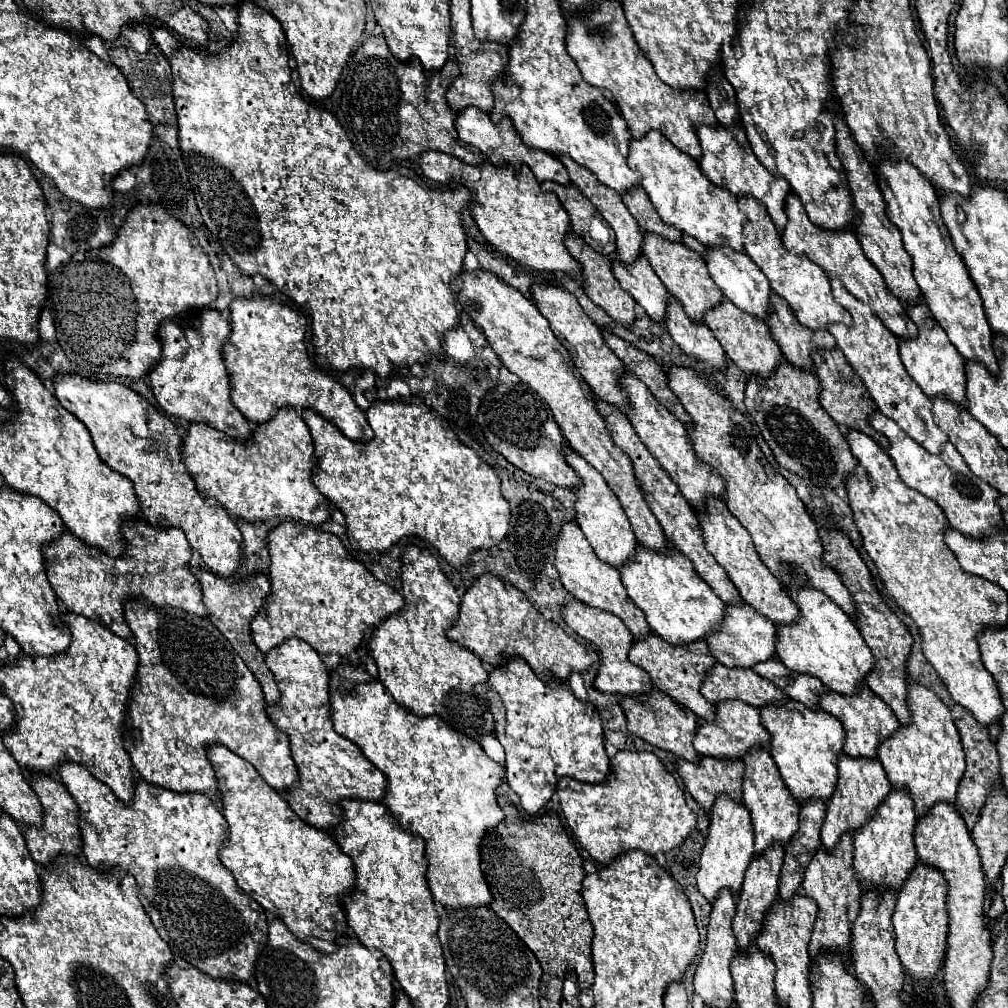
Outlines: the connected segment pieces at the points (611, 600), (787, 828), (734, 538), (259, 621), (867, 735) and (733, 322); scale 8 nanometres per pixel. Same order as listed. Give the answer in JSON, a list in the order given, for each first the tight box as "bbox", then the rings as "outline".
[{"bbox":[556,523,650,641],"outline":[[[566,523],[562,527],[562,533],[556,543],[556,569],[560,573],[562,585],[566,587],[566,591],[570,595],[574,595],[576,601],[602,609],[602,611],[608,611],[608,613],[614,613],[616,617],[620,617],[624,621],[624,625],[630,629],[630,633],[634,635],[636,641],[642,641],[650,635],[650,625],[644,619],[644,613],[628,597],[628,593],[620,581],[620,571],[596,557],[588,539],[584,537],[582,529],[576,523]]]},{"bbox":[744,749,800,855],"outline":[[[768,749],[752,751],[750,755],[746,755],[744,765],[746,765],[746,771],[744,771],[744,805],[752,817],[752,827],[754,827],[754,835],[756,835],[756,843],[754,843],[756,855],[762,855],[768,847],[772,847],[776,843],[786,847],[800,827],[800,819],[798,819],[800,805],[792,799],[790,791],[786,789],[786,785],[780,777],[780,771],[778,771],[774,759],[770,757]]]},{"bbox":[698,499,800,625],"outline":[[[708,499],[706,513],[698,515],[700,527],[704,529],[704,539],[706,539],[706,549],[722,563],[726,573],[730,575],[732,583],[738,587],[742,599],[754,607],[760,615],[768,617],[774,625],[792,625],[800,617],[800,609],[790,597],[788,589],[768,571],[768,567],[762,563],[758,557],[750,533],[744,529],[744,525],[726,509],[726,505],[718,499]]]},{"bbox":[252,521,404,657],"outline":[[[284,521],[270,531],[268,549],[272,595],[268,599],[268,605],[264,605],[264,609],[256,615],[252,623],[252,637],[262,653],[280,647],[290,637],[298,637],[322,655],[338,653],[340,657],[348,657],[360,647],[362,639],[376,629],[378,623],[382,623],[390,615],[400,613],[404,607],[404,597],[396,593],[390,585],[378,581],[362,563],[354,561],[344,549],[344,543],[332,533],[294,521]]]},{"bbox":[820,687,900,757],"outline":[[[862,687],[862,691],[854,697],[842,697],[840,693],[828,691],[826,695],[822,695],[820,707],[834,715],[836,719],[840,719],[840,723],[846,729],[846,741],[844,741],[844,753],[850,757],[876,757],[878,747],[882,741],[886,741],[890,735],[896,733],[896,729],[900,727],[900,721],[896,719],[894,711],[878,697],[874,697],[874,693],[868,687]]]},{"bbox":[704,301,784,377],"outline":[[[730,301],[720,303],[718,307],[706,311],[704,323],[710,325],[714,337],[720,341],[724,347],[726,355],[746,373],[746,375],[756,375],[756,377],[772,377],[778,369],[778,365],[784,361],[784,355],[778,347],[778,343],[770,337],[770,329],[766,321],[756,319],[748,313],[742,313],[736,305]]]}]

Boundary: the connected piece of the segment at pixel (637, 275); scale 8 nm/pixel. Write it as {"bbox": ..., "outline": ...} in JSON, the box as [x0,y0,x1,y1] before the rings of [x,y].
{"bbox":[612,257,668,323],"outline":[[[640,257],[632,265],[622,265],[618,261],[612,261],[614,275],[624,291],[628,291],[638,305],[644,307],[648,317],[656,323],[666,321],[666,309],[668,309],[668,289],[658,279],[650,263]]]}

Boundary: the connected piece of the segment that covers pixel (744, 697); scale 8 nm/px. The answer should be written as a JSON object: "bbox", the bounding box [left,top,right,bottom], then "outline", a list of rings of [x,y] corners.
{"bbox":[702,663,788,707],"outline":[[[716,663],[704,679],[702,695],[710,703],[720,703],[724,699],[740,699],[752,707],[764,707],[768,703],[784,703],[788,697],[778,687],[774,687],[764,677],[756,675],[752,669],[726,669]]]}

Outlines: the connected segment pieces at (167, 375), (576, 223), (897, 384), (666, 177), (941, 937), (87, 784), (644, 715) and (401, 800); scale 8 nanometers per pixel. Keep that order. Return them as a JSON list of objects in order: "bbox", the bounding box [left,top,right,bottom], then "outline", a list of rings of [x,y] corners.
[{"bbox":[148,309,252,441],"outline":[[[204,309],[198,315],[188,317],[184,323],[164,321],[158,333],[162,341],[162,359],[148,377],[162,411],[188,423],[206,423],[234,439],[248,441],[252,437],[252,425],[230,399],[230,373],[222,355],[222,347],[230,339],[230,325],[222,313],[216,309]]]},{"bbox":[542,181,616,255],"outline":[[[544,181],[542,183],[542,191],[552,191],[552,193],[556,193],[558,195],[558,199],[560,199],[560,203],[564,205],[564,209],[568,211],[568,215],[570,215],[570,225],[572,225],[572,231],[576,233],[576,235],[580,235],[588,245],[592,245],[598,253],[602,253],[602,255],[612,255],[614,251],[616,251],[616,239],[614,239],[614,235],[610,237],[610,243],[606,245],[606,247],[598,247],[596,243],[594,243],[594,239],[590,237],[590,233],[588,233],[588,229],[590,229],[590,221],[594,219],[594,217],[600,217],[600,213],[596,211],[596,207],[574,187],[574,185],[558,185],[558,183],[554,183],[554,181]]]},{"bbox":[830,277,948,455],"outline":[[[836,277],[830,279],[830,283],[832,283],[832,293],[836,303],[840,303],[852,315],[852,327],[834,323],[830,327],[830,333],[834,335],[848,363],[862,377],[874,403],[886,417],[896,421],[898,427],[916,443],[920,443],[924,449],[936,455],[942,453],[944,445],[948,443],[948,435],[942,433],[942,429],[932,419],[932,399],[928,399],[922,393],[922,389],[918,389],[914,379],[906,373],[898,355],[898,339],[882,325],[882,321],[872,313],[872,309],[866,303],[852,297]]]},{"bbox":[628,131,746,251],"outline":[[[650,131],[648,137],[632,139],[628,165],[642,175],[642,187],[666,225],[680,229],[706,247],[730,247],[734,251],[744,251],[742,227],[746,217],[738,209],[738,199],[732,193],[726,193],[726,189],[718,189],[706,181],[698,163],[676,149],[662,133]]]},{"bbox":[892,863,948,981],"outline":[[[918,863],[916,869],[906,879],[904,887],[898,893],[898,903],[892,915],[892,925],[896,933],[896,953],[904,969],[918,981],[932,981],[940,975],[944,953],[946,953],[946,935],[948,935],[948,917],[946,917],[946,883],[938,869]]]},{"bbox":[58,763,268,983],"outline":[[[66,763],[58,773],[80,807],[80,829],[84,841],[82,853],[88,865],[104,872],[109,869],[100,869],[101,863],[120,865],[120,869],[134,875],[138,897],[146,913],[176,957],[186,959],[190,965],[214,979],[250,983],[256,975],[258,953],[268,941],[268,917],[266,911],[236,885],[234,875],[220,861],[220,849],[228,839],[228,823],[222,811],[202,793],[172,793],[150,785],[144,779],[136,781],[136,795],[132,803],[126,805],[114,797],[106,783],[94,779],[84,765]]]},{"bbox":[620,689,700,763],"outline":[[[654,689],[650,695],[644,695],[642,699],[644,699],[644,703],[638,703],[638,699],[634,699],[634,697],[620,697],[620,705],[628,719],[628,731],[658,749],[670,751],[676,757],[698,763],[700,755],[692,747],[692,741],[694,741],[694,735],[698,729],[698,717],[694,713],[686,711],[682,705],[678,705],[676,701],[672,701],[668,695],[664,695],[658,689]]]},{"bbox":[330,663,504,909],"outline":[[[342,663],[330,673],[330,701],[334,729],[356,743],[362,753],[388,777],[388,793],[384,805],[408,833],[418,833],[426,841],[428,855],[428,885],[434,899],[452,909],[478,909],[490,907],[494,897],[482,873],[482,841],[484,835],[494,831],[504,821],[504,811],[498,805],[496,787],[504,779],[504,767],[492,761],[484,749],[462,737],[458,731],[448,729],[440,717],[418,717],[394,703],[386,687],[368,675],[364,667]]]}]

